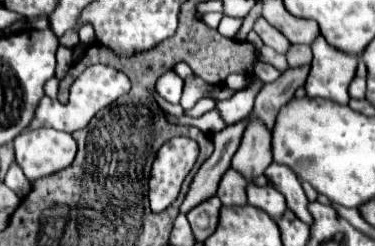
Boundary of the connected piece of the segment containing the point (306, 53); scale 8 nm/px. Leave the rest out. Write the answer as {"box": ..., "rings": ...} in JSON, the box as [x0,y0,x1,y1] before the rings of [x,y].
{"box":[285,44,311,66],"rings":[[[291,44],[285,56],[287,56],[289,66],[311,64],[311,46],[307,46],[307,44]]]}

